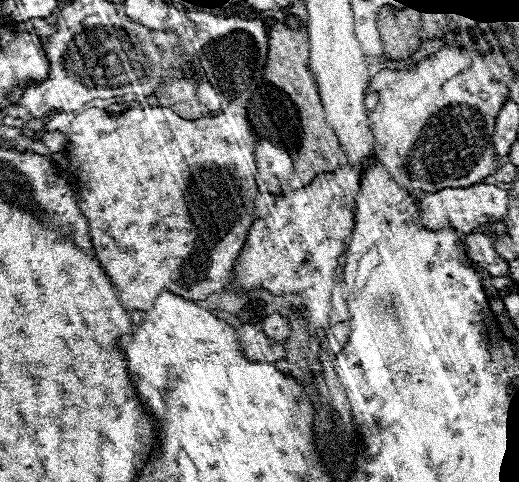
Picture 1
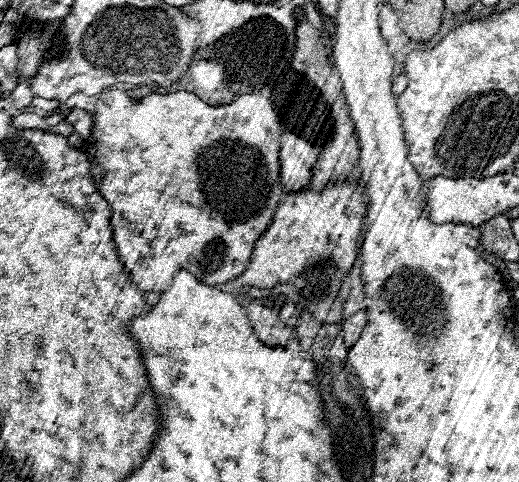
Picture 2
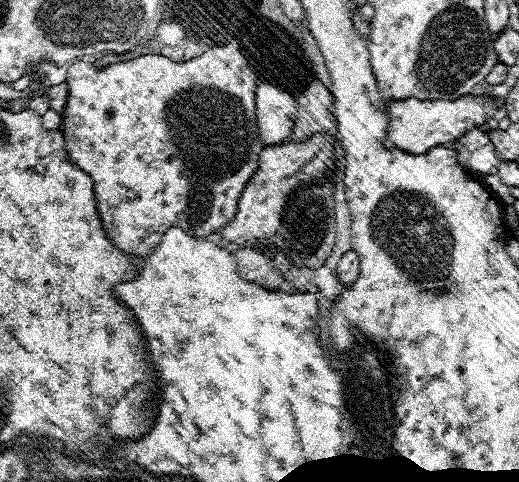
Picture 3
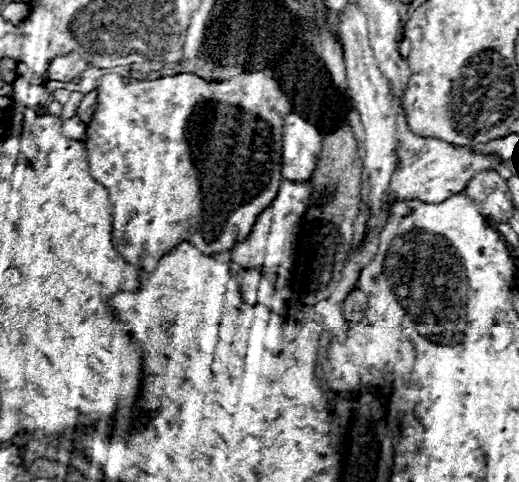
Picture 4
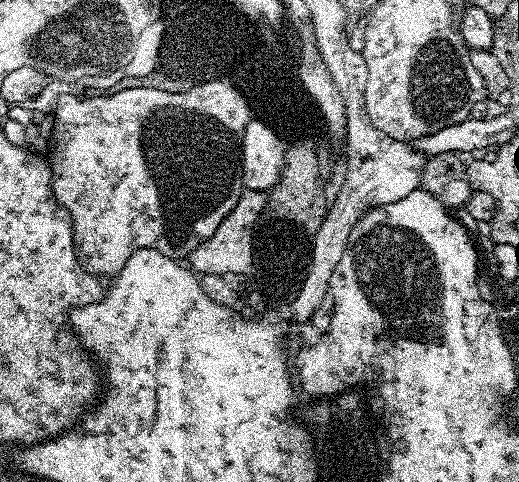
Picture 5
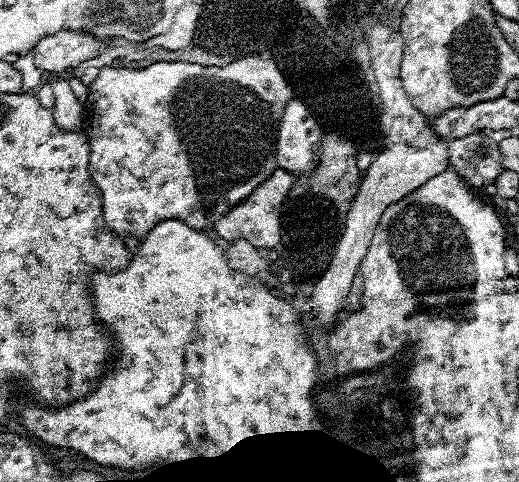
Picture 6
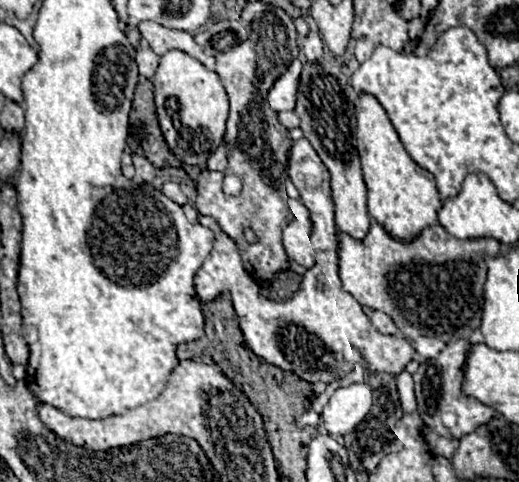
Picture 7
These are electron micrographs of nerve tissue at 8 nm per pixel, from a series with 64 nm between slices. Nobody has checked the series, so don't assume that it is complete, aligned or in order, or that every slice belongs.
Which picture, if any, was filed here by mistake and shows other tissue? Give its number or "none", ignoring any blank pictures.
7

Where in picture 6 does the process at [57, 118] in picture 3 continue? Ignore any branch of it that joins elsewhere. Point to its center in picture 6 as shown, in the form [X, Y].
[47, 98]

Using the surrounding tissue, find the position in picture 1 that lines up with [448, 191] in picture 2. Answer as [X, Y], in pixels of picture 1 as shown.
[426, 202]

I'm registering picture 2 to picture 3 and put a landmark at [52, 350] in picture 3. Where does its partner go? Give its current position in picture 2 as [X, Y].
[46, 371]

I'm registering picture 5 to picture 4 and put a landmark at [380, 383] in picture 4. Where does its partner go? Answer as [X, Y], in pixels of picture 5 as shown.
[357, 380]

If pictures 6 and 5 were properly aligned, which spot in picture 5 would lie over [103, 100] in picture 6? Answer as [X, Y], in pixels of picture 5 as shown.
[68, 129]

